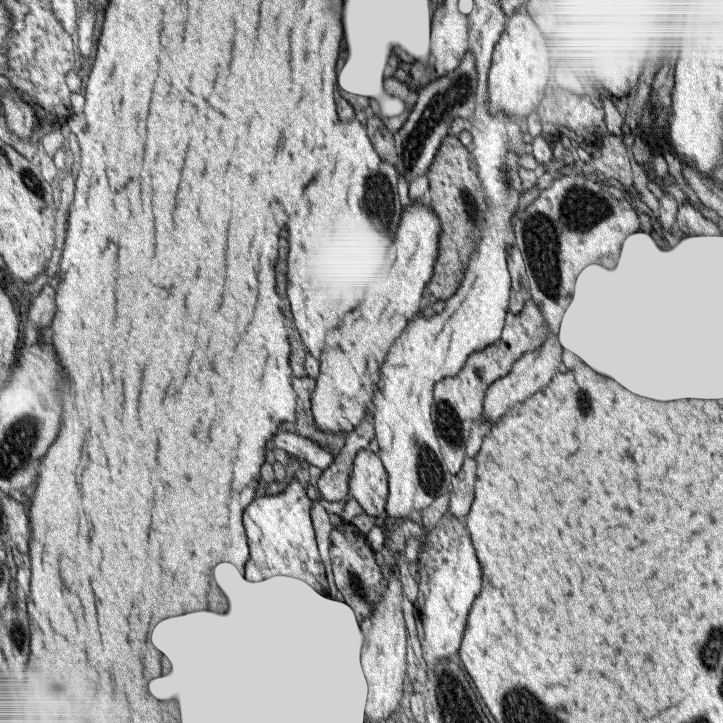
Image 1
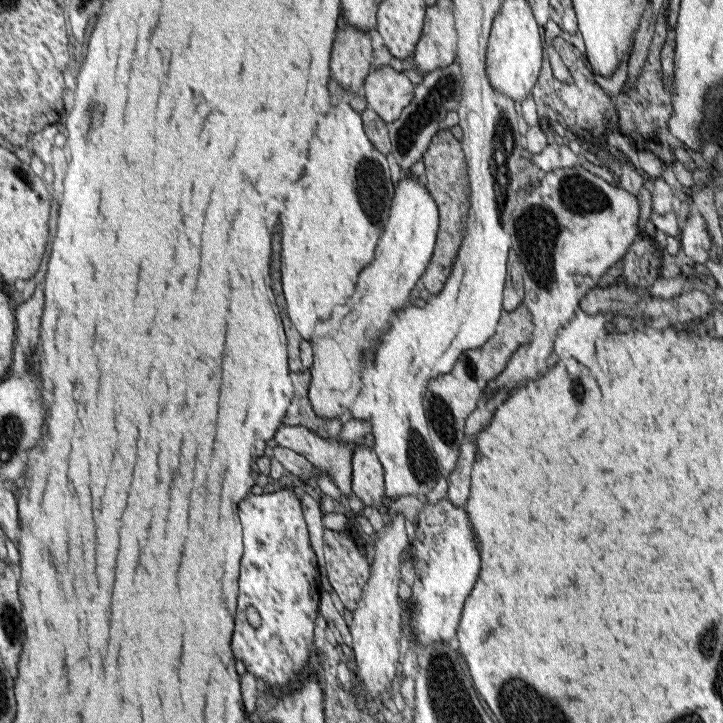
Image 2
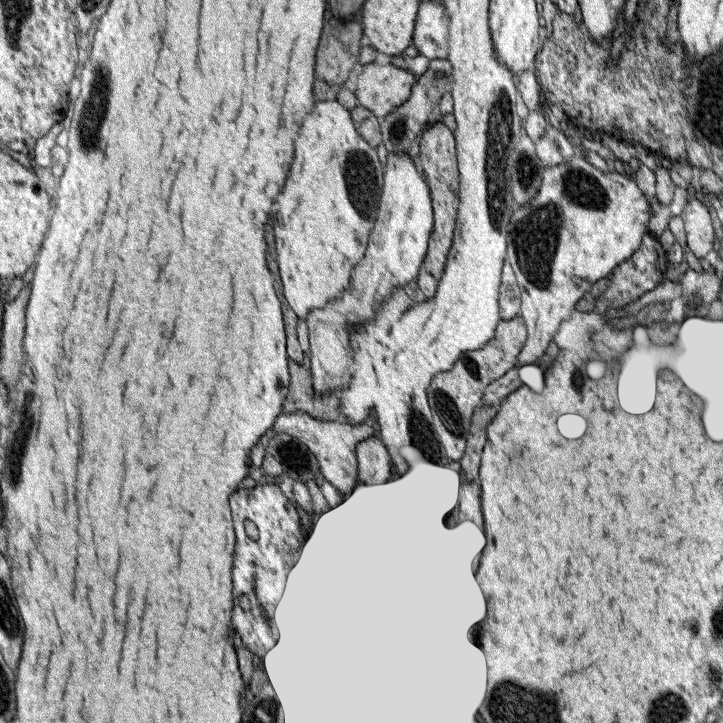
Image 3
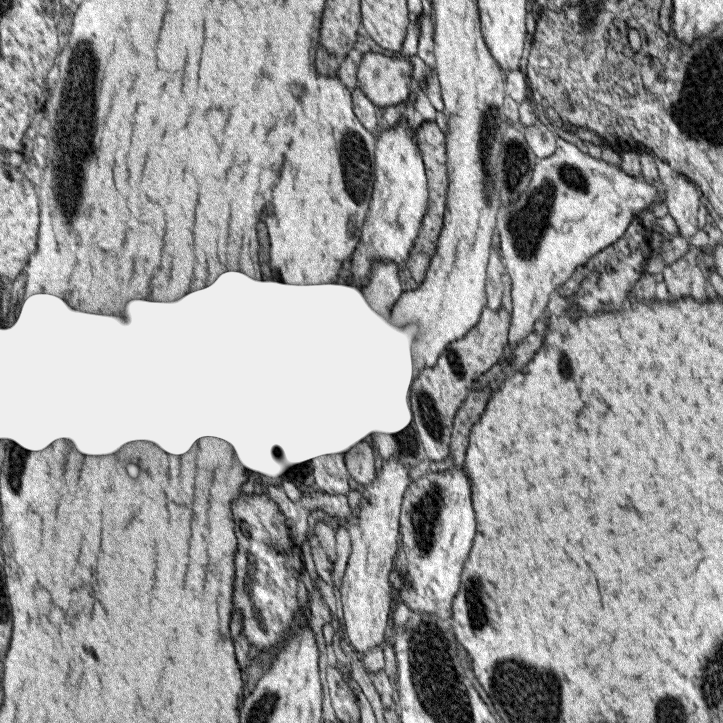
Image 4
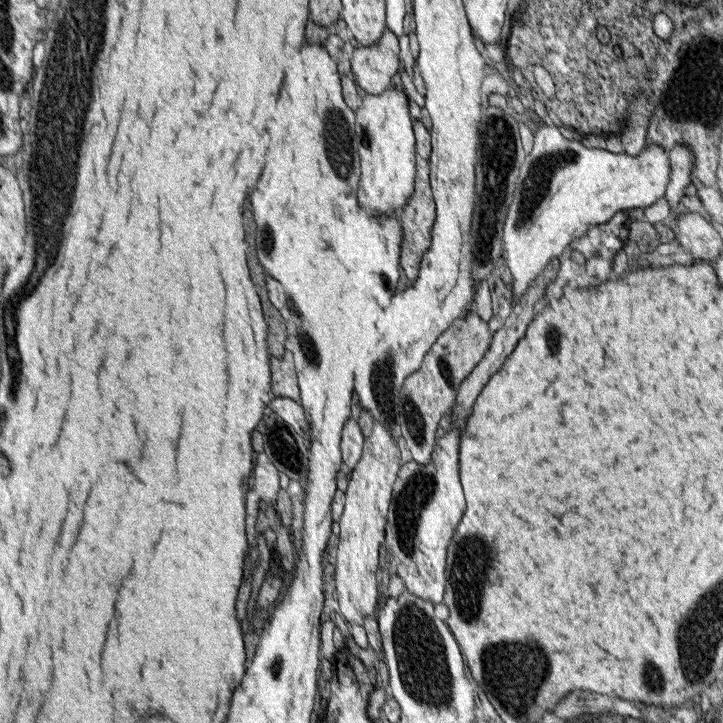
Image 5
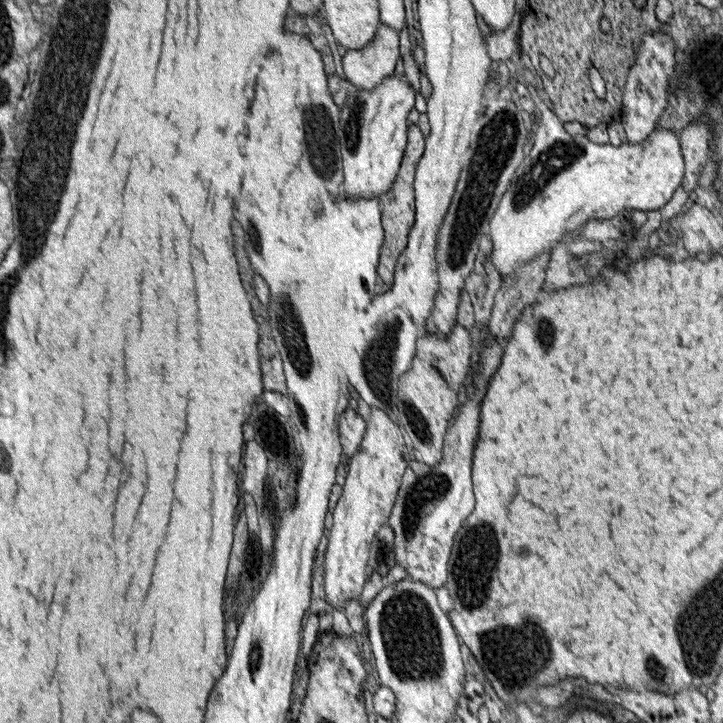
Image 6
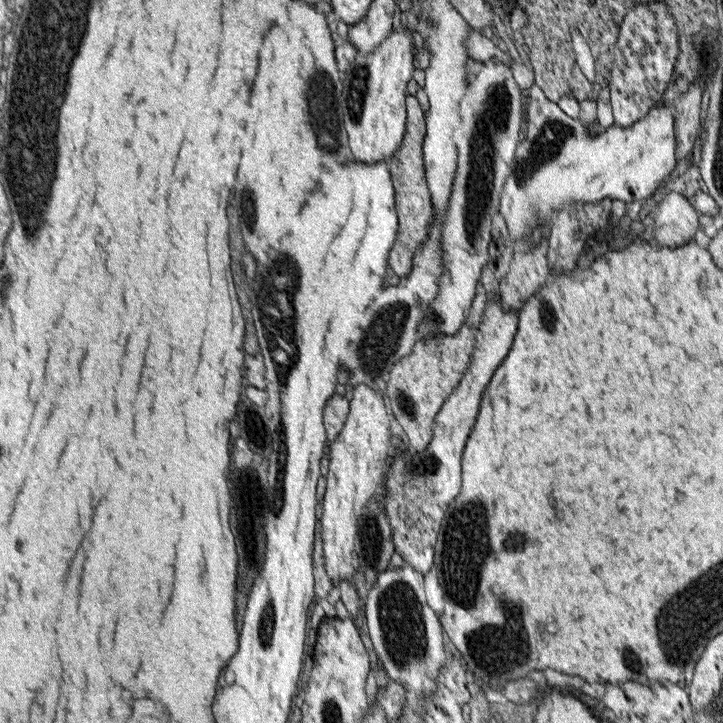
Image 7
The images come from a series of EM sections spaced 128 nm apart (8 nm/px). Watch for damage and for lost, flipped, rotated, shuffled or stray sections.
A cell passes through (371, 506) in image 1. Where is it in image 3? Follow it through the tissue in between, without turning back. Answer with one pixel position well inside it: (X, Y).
(374, 461)

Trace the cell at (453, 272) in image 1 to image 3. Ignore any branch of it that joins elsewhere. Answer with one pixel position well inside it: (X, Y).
(439, 160)

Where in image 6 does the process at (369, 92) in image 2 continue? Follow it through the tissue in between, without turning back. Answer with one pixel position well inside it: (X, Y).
(367, 67)

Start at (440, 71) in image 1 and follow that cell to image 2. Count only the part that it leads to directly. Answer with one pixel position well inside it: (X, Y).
(437, 48)

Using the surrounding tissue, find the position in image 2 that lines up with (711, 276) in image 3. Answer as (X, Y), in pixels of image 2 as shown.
(702, 267)

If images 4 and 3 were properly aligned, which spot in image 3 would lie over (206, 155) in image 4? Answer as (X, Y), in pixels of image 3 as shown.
(205, 162)

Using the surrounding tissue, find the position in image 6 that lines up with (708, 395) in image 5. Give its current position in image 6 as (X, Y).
(703, 405)

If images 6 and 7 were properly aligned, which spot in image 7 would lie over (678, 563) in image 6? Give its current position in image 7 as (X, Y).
(677, 569)

